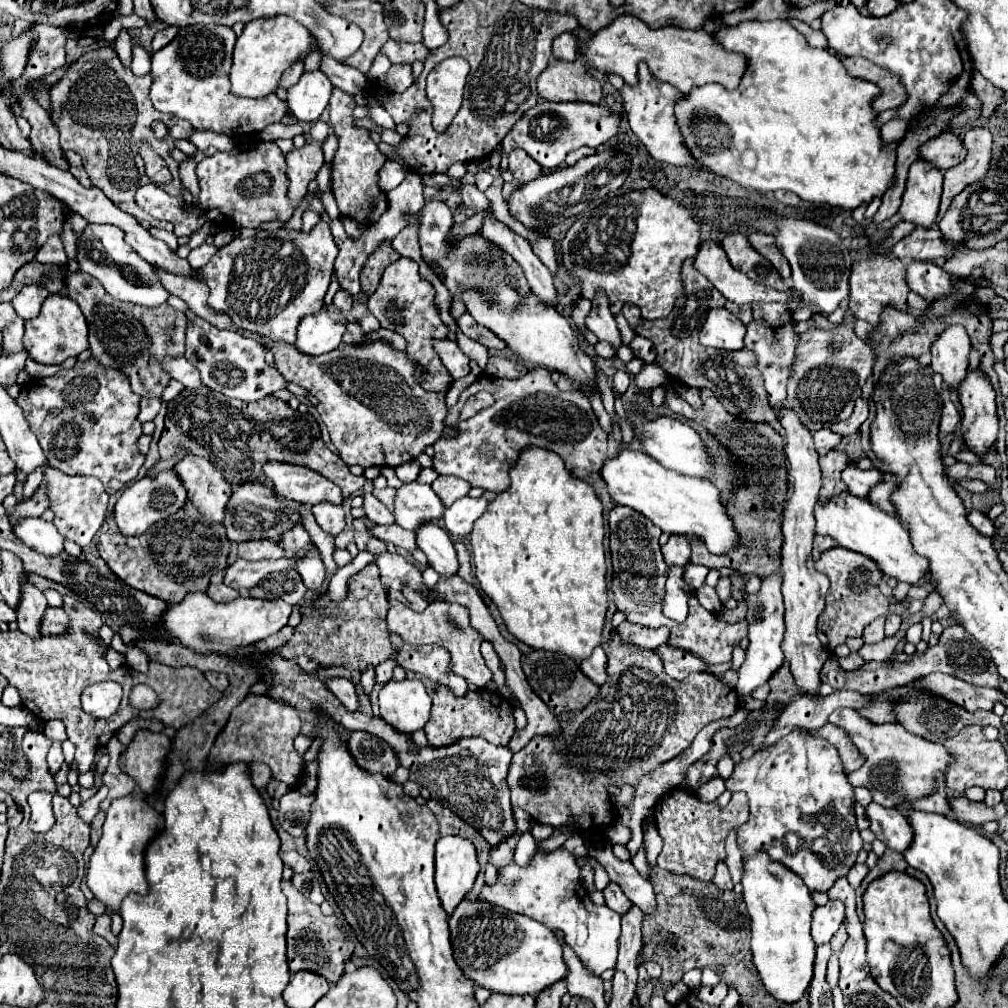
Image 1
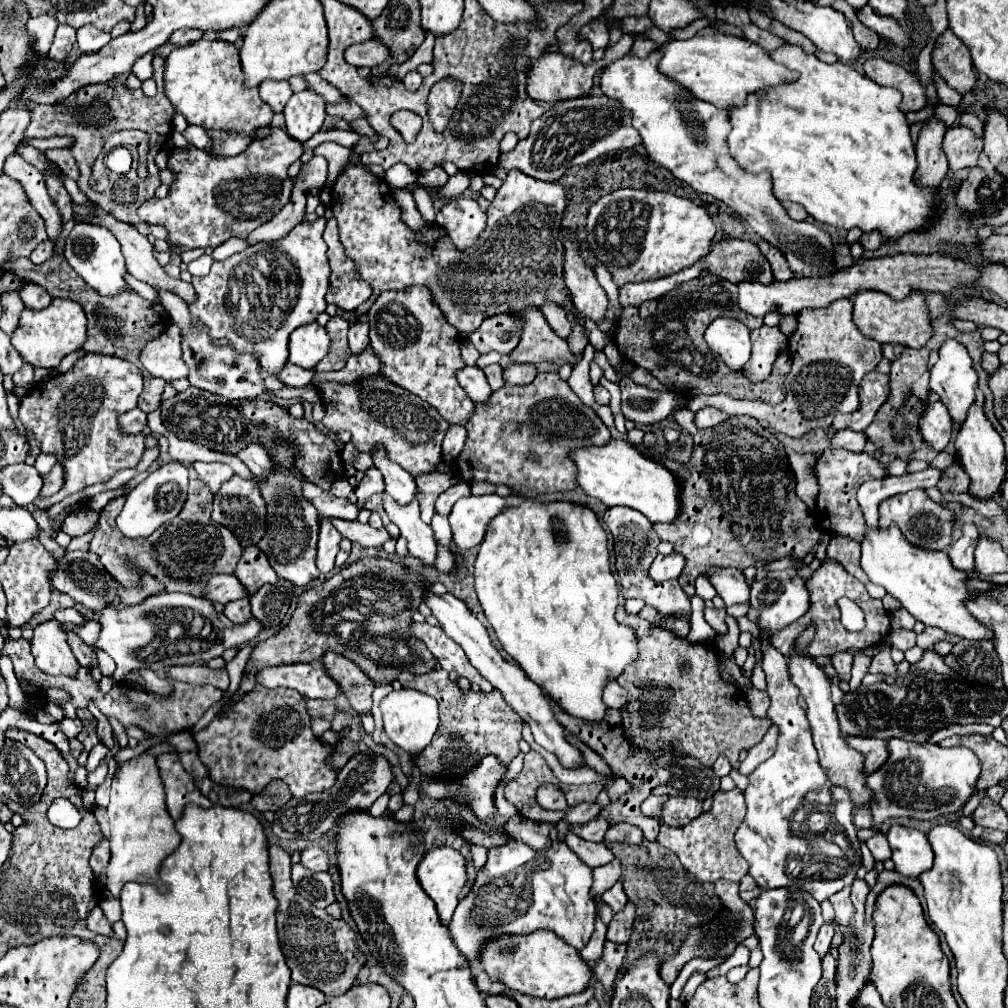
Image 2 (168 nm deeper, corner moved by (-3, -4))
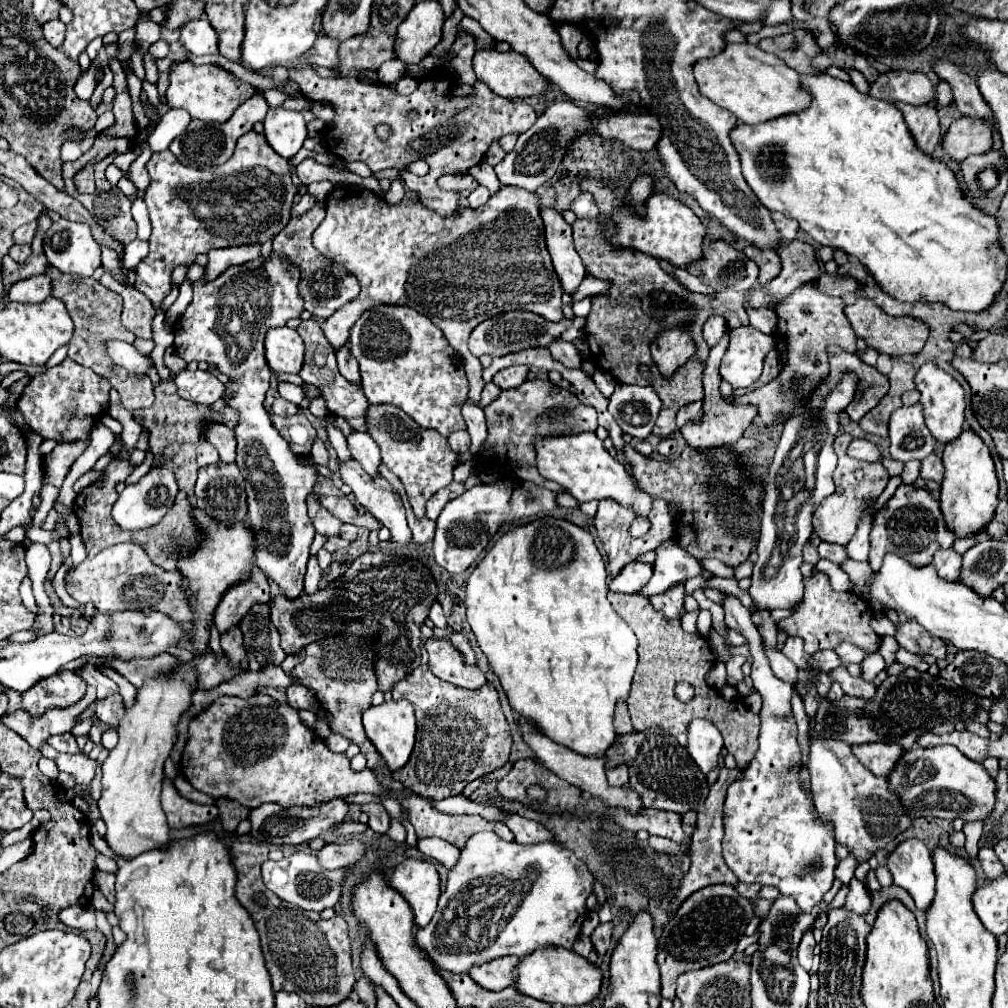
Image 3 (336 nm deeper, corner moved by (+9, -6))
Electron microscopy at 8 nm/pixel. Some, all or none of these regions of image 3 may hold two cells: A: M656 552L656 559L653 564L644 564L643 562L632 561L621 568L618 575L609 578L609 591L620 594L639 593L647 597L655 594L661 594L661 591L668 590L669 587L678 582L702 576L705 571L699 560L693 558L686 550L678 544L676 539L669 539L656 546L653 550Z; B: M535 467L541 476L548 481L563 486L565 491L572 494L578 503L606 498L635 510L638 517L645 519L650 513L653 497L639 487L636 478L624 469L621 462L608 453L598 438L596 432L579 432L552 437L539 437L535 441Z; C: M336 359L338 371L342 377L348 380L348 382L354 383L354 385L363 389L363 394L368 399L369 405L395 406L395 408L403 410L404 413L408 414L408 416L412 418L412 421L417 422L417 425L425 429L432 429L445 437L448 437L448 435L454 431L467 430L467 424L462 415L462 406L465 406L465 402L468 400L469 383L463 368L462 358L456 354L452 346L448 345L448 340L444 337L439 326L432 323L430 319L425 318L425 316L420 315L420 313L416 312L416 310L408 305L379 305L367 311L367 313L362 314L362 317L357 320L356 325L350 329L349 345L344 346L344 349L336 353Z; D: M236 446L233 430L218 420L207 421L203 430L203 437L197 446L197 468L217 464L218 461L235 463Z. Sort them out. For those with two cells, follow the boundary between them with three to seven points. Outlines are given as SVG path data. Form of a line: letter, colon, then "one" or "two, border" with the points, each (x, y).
A: two, border (652, 564), (652, 573), (639, 592)
B: one
C: two, border (349, 345), (349, 353), (358, 366), (361, 386)
D: two, border (202, 438), (205, 438), (214, 446), (220, 460)

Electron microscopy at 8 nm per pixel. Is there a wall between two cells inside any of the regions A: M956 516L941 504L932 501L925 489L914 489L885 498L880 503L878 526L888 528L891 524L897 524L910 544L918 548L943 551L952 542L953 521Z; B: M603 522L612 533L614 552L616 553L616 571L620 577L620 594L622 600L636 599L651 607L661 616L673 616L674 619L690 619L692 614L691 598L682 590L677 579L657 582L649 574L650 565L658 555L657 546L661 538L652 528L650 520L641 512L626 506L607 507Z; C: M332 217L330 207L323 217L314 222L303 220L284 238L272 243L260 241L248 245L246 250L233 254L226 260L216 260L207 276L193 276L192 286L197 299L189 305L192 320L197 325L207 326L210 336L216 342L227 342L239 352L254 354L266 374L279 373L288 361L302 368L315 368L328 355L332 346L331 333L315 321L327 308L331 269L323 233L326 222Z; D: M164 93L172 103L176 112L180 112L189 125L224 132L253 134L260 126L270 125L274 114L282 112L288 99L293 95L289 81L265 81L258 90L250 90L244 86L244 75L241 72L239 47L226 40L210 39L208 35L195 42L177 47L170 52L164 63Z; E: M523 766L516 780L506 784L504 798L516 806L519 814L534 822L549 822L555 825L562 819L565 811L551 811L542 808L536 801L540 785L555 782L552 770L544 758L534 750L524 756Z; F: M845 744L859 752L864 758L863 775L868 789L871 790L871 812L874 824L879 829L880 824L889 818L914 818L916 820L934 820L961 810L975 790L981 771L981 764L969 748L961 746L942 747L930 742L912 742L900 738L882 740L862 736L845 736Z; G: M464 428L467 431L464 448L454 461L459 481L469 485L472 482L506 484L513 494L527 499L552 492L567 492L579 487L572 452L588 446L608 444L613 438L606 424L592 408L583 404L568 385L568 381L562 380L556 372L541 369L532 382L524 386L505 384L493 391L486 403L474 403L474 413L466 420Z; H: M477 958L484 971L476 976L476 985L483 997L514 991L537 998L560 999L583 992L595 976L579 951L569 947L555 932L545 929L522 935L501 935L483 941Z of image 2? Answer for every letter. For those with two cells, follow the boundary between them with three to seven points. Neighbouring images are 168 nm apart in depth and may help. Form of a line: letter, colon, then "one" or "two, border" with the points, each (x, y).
A: one
B: one
C: two, border (314, 321), (300, 325), (290, 335), (288, 340), (288, 360)
D: two, border (258, 90), (258, 94), (274, 113)
E: one
F: two, border (885, 741), (888, 752), (886, 759), (875, 770), (864, 776)
G: one
H: two, border (485, 971), (491, 979), (499, 981), (506, 990)

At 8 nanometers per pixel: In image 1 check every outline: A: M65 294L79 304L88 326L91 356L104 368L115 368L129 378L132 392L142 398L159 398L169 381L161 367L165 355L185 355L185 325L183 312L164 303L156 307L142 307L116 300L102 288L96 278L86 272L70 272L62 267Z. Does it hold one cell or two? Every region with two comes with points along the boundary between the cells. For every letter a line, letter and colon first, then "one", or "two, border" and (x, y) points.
A: one

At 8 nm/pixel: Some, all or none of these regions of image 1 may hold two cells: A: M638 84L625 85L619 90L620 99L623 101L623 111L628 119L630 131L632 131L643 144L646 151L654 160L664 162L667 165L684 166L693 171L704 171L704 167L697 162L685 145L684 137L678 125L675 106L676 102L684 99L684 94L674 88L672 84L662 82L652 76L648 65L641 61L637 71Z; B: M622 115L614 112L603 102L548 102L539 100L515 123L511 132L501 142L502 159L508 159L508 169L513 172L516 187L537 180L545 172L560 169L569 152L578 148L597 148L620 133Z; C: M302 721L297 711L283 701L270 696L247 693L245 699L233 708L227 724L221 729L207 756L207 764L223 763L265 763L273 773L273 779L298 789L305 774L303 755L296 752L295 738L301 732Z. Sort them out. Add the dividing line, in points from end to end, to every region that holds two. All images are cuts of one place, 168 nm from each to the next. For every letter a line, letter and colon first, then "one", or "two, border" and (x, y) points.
A: one
B: two, border (508, 158), (508, 154), (518, 147), (530, 155), (545, 171)
C: one

